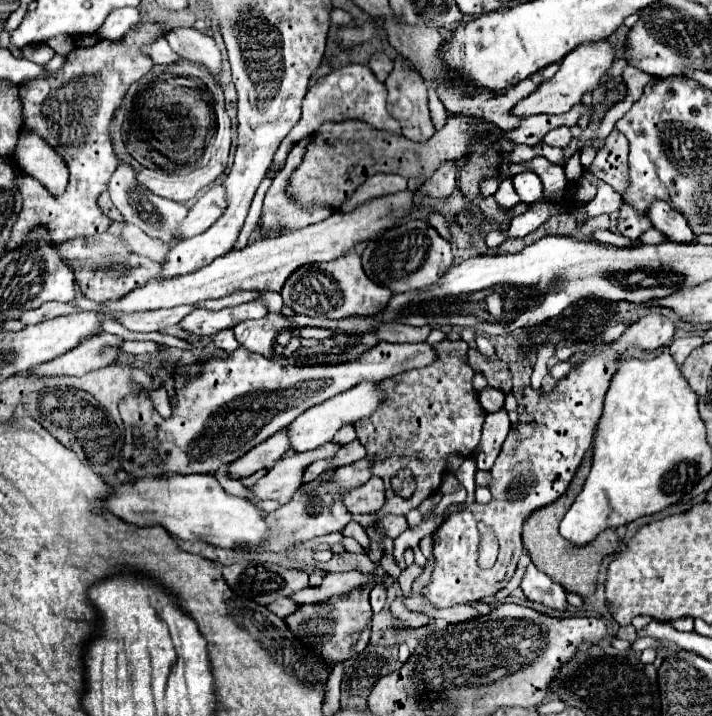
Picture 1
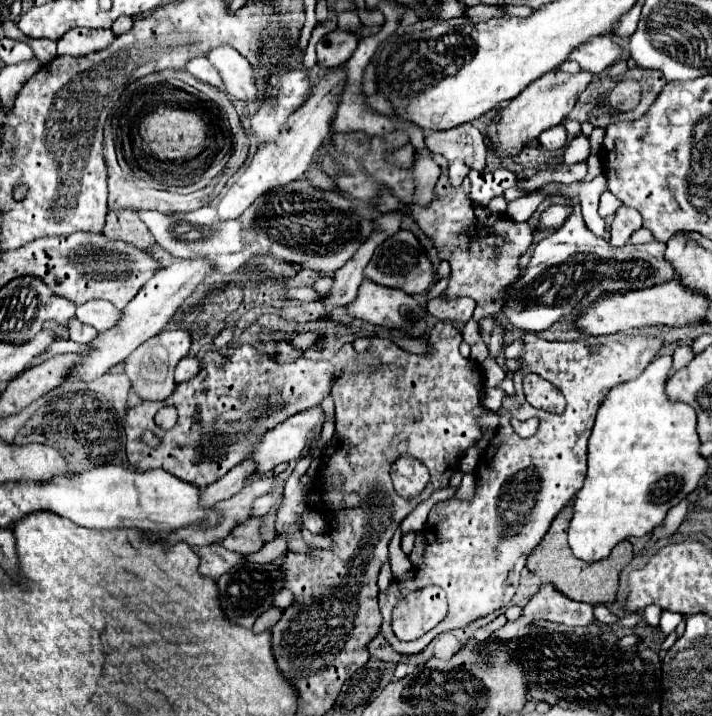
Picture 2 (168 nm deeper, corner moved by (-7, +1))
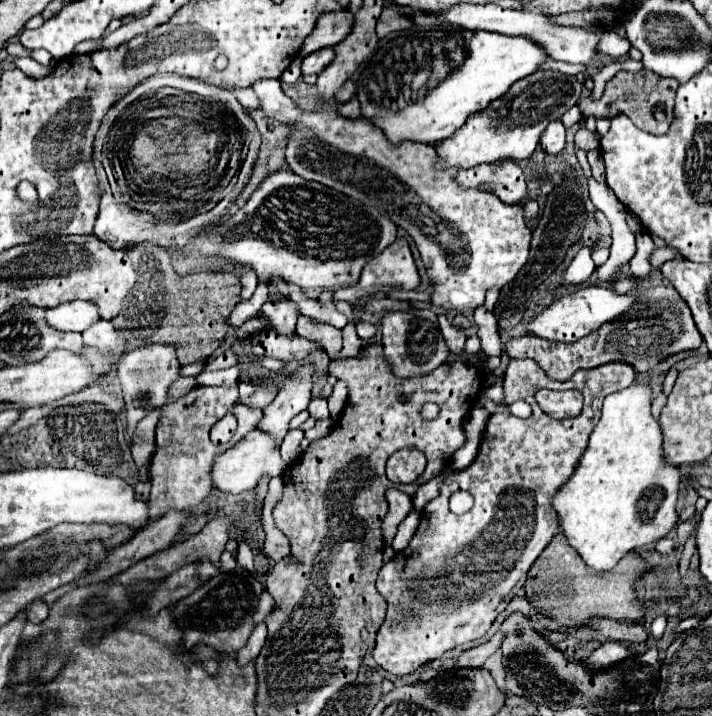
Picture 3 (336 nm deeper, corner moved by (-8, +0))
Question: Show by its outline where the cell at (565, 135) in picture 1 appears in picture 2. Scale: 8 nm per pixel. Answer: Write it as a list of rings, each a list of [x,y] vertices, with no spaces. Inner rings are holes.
[[[557,125],[553,129],[547,129],[545,133],[539,135],[539,143],[545,149],[549,149],[549,151],[557,151],[557,149],[565,147],[565,143],[567,143],[567,131],[565,131],[565,127]]]

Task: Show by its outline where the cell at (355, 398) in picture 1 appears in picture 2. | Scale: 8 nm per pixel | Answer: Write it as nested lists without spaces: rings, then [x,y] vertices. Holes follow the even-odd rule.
[[[313,407],[269,429],[269,433],[265,433],[261,441],[257,441],[257,449],[249,453],[249,459],[255,463],[253,475],[267,475],[279,463],[297,461],[307,443],[313,439],[315,427],[319,427],[321,417],[321,407]]]

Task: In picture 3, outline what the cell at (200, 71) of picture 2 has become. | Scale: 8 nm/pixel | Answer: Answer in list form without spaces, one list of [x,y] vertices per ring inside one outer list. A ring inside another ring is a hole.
[[[220,84],[220,88],[232,92],[232,94],[236,96],[236,100],[238,100],[246,110],[248,110],[248,108],[258,108],[258,98],[256,98],[256,94],[254,94],[252,88],[236,88],[236,86],[224,86],[224,84]]]

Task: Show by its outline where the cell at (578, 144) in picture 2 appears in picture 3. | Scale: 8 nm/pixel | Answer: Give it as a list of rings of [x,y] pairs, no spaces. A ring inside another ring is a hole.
[[[580,128],[576,132],[576,146],[584,152],[590,152],[594,148],[598,148],[598,138],[596,138],[596,132],[590,132],[586,128]]]

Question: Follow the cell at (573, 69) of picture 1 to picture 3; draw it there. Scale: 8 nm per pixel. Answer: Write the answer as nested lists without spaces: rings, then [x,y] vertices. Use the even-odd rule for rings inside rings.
[[[538,70],[536,74],[530,74],[530,78],[514,82],[510,94],[498,98],[494,104],[482,110],[482,114],[468,118],[462,130],[454,132],[436,146],[436,152],[442,158],[442,164],[462,168],[470,168],[482,162],[498,164],[504,160],[530,158],[548,122],[560,120],[562,114],[572,108],[580,96],[582,84],[574,76],[552,70]]]

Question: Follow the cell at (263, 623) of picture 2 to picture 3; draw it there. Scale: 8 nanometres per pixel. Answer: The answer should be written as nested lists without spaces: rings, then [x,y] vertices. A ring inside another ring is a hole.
[[[264,622],[256,624],[256,628],[254,628],[254,632],[250,634],[250,638],[248,638],[246,646],[244,646],[242,650],[238,650],[238,652],[236,652],[240,666],[244,666],[246,662],[250,662],[252,658],[256,658],[256,656],[260,654],[262,646],[264,646],[264,642],[266,642],[266,636],[268,636],[266,624],[264,624]]]

